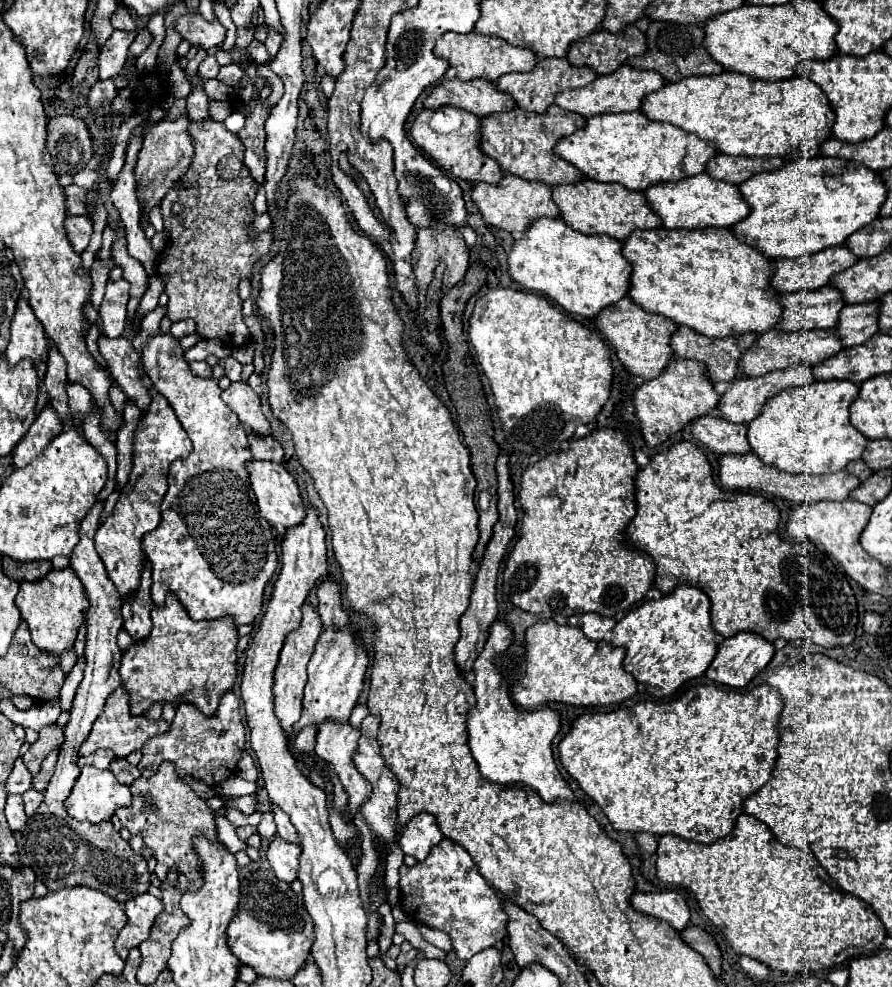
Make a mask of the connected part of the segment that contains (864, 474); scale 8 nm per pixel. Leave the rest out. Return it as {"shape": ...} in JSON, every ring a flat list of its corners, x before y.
{"shape":[[858,460,858,462,852,462,852,464,850,464,850,474,858,476,860,480,866,480,866,478,872,474,872,470,866,466,864,460]]}

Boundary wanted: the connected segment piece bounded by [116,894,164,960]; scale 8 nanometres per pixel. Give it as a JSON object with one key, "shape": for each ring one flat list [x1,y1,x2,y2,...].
{"shape":[[150,894,134,896,134,900,126,902,128,924,116,940,116,952,122,960,128,958,128,952,132,948,138,948,150,936,150,928,162,910,162,902]]}

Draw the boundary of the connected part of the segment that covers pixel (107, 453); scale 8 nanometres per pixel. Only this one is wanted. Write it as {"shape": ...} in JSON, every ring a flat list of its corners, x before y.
{"shape":[[68,384,68,398,70,398,70,412,72,412,72,422,74,426,78,426,78,430,82,432,82,436,106,458,108,462,108,482,102,490,102,494,98,496,98,500,106,500,108,494,114,492,114,476,116,476,116,446,106,440,106,436,100,430,100,412,92,412,96,410,96,406,92,404,92,396,90,392,80,386,80,384]]}

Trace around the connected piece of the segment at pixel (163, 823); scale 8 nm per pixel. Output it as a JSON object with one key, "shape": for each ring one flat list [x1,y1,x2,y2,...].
{"shape":[[164,762,154,778,138,778,132,786,132,806,118,810,118,818,130,834,142,836,144,844,154,852,156,876,164,880,170,870,178,870,178,886,182,892,194,892,202,888,202,862,194,850,192,838,204,836,210,842,218,842,216,814,208,804,194,794,194,790,184,784,174,768,174,764]]}

